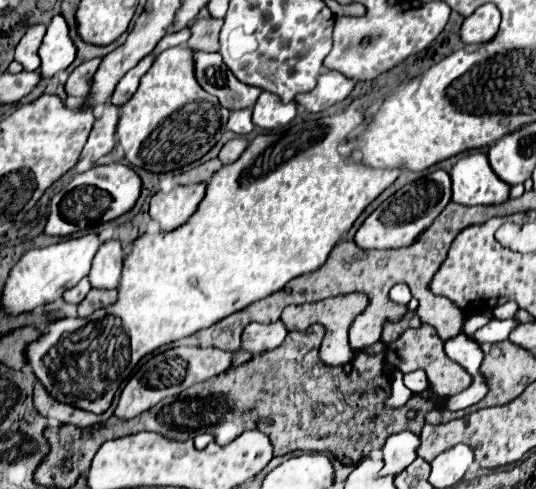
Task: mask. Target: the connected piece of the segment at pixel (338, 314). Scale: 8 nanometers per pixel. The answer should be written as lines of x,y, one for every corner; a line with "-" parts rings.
344,294
344,296
334,296
334,298
310,302
310,304
288,306
282,312
280,320
284,322
288,332
290,330
306,330
312,324
322,324
326,328
326,336
324,336
324,342
322,342
322,348
320,348
320,358
326,362
326,365
343,366
354,357
354,351
349,345
348,328
354,322
354,318
364,312
366,306
368,306
368,298
364,294

